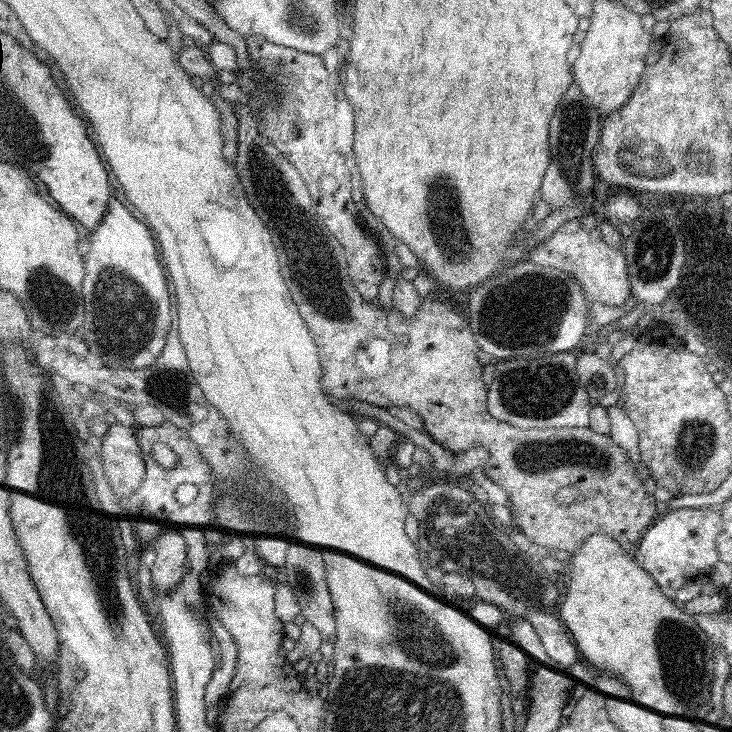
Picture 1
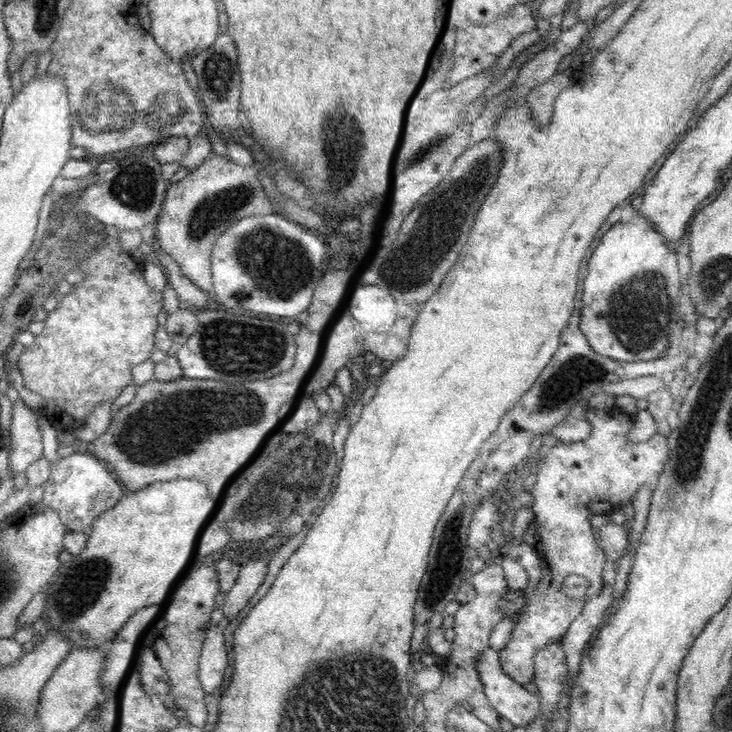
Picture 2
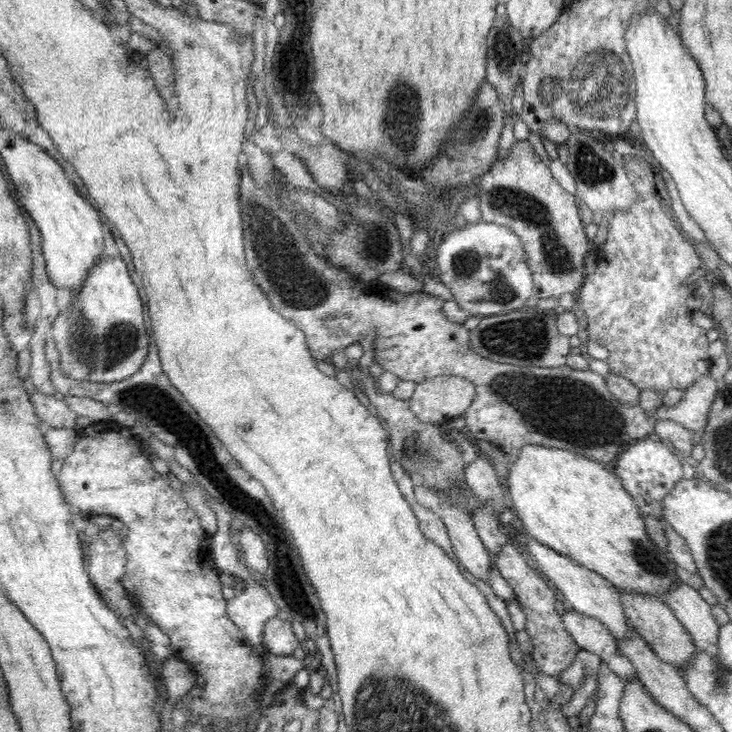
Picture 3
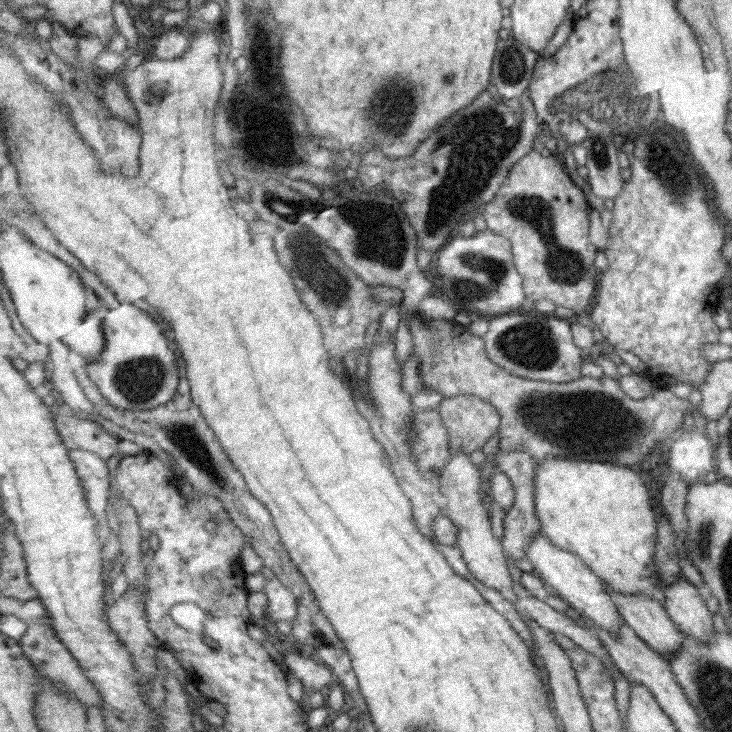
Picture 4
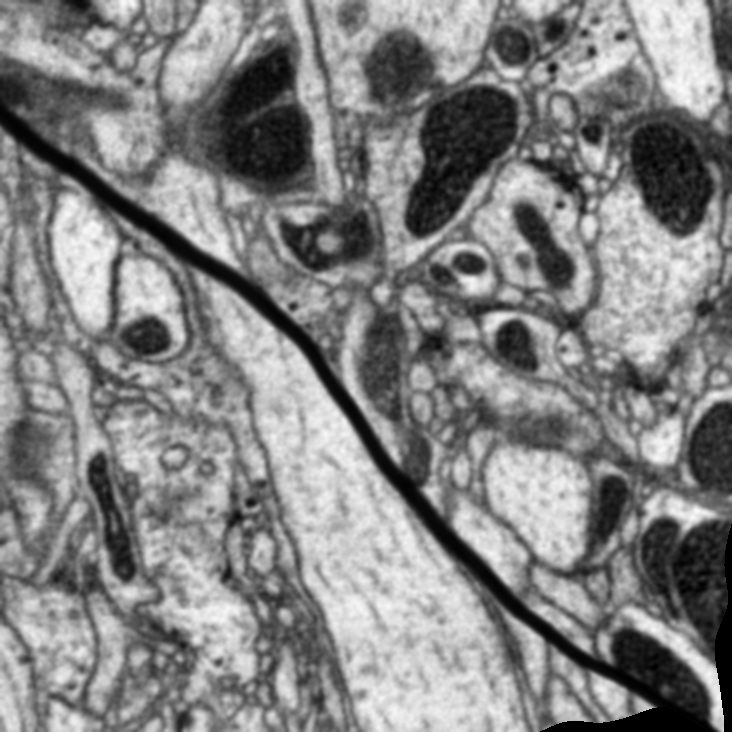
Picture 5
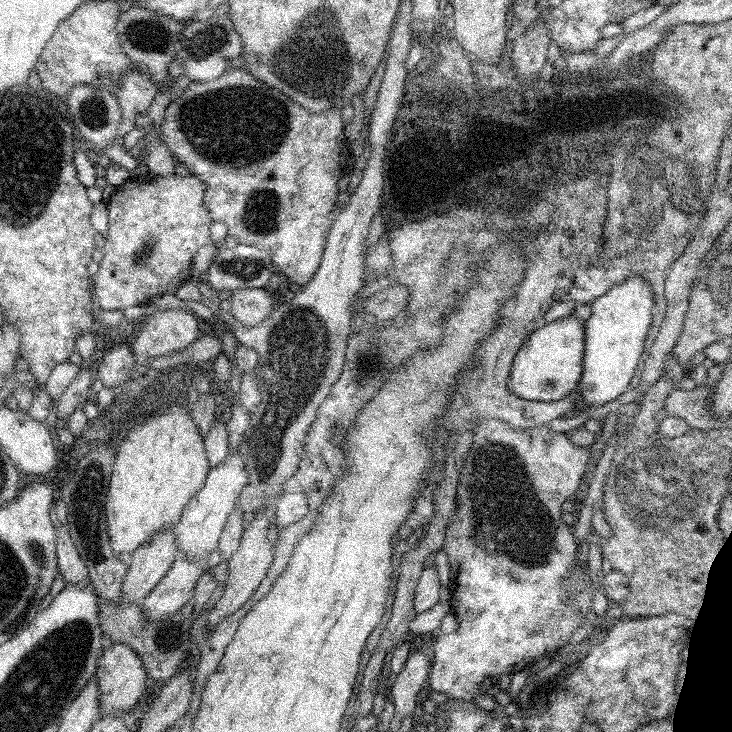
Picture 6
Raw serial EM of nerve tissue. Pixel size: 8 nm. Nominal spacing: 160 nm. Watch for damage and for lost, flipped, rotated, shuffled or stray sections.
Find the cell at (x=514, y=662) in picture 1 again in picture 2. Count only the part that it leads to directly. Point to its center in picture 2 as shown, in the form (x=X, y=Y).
(x=248, y=578)

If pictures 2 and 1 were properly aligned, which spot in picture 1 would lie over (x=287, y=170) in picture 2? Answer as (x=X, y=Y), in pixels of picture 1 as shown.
(x=498, y=222)

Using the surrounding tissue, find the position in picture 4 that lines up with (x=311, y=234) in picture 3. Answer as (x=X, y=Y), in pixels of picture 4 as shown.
(x=334, y=231)

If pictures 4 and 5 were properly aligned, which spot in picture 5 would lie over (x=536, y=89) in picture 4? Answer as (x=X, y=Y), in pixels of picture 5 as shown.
(x=542, y=80)

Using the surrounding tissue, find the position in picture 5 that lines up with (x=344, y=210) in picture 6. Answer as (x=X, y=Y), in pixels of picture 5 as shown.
(x=351, y=205)

